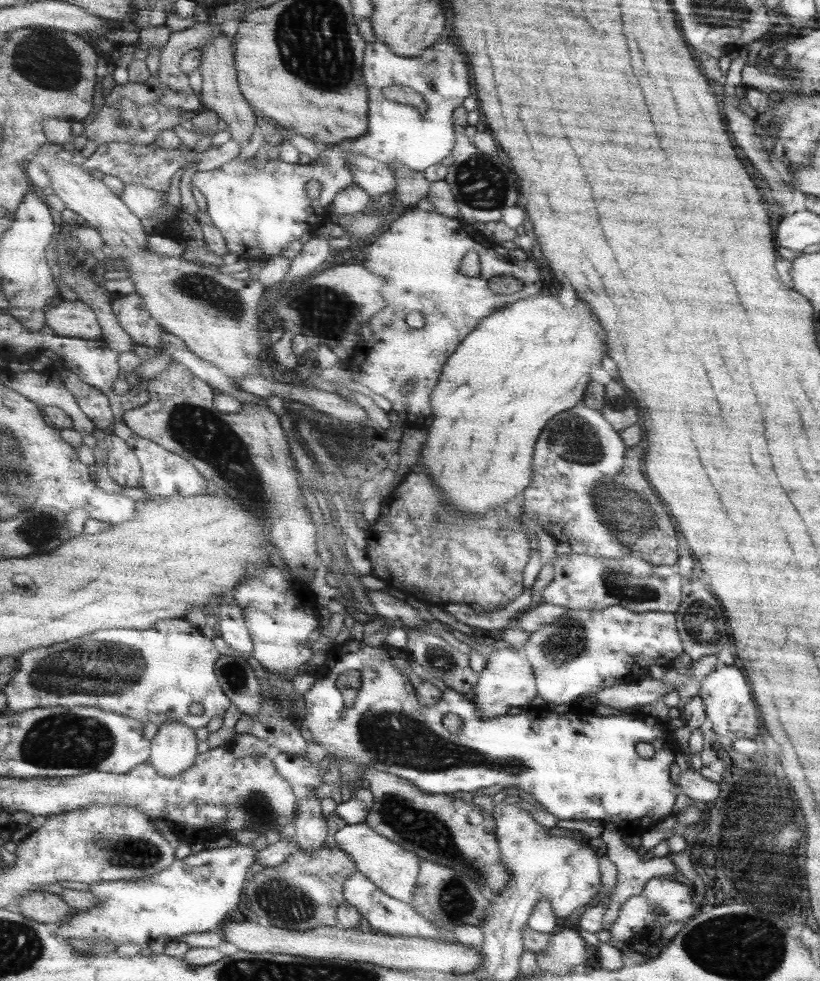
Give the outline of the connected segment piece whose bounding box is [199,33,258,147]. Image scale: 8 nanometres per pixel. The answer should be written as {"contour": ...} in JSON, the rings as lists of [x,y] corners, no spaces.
{"contour":[[[222,33],[216,42],[206,44],[205,48],[200,50],[202,52],[202,63],[199,72],[203,76],[203,83],[199,95],[203,102],[203,109],[214,111],[221,120],[221,126],[226,130],[230,130],[232,139],[236,140],[239,146],[243,147],[249,144],[251,136],[255,134],[255,128],[258,125],[258,112],[245,98],[244,93],[240,89],[234,45],[231,45],[229,37]]]}

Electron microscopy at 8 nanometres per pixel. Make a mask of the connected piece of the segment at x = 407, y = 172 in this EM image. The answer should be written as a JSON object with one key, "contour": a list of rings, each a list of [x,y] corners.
{"contour":[[[391,164],[391,170],[393,170],[397,177],[395,198],[400,200],[405,208],[414,208],[415,204],[419,204],[421,200],[428,198],[432,182],[426,179],[423,172],[415,172],[406,166],[402,166],[402,164]]]}

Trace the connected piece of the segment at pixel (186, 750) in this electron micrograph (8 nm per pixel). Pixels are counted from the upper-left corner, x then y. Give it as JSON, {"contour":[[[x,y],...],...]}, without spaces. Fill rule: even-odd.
{"contour":[[[179,723],[165,724],[159,728],[159,734],[152,740],[148,763],[161,776],[179,776],[187,768],[191,768],[195,758],[199,756],[197,744],[199,741],[193,728]]]}

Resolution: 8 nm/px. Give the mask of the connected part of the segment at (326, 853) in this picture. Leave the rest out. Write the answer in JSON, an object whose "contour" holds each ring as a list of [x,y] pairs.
{"contour":[[[323,846],[314,853],[297,849],[276,867],[263,869],[246,884],[250,910],[265,926],[307,931],[315,927],[341,927],[338,908],[346,901],[345,881],[358,871],[356,862],[341,847]]]}

